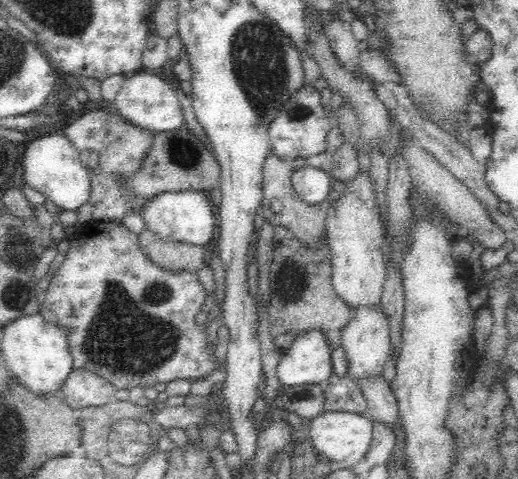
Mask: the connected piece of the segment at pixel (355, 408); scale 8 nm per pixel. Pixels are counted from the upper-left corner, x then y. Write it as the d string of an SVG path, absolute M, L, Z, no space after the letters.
M332 374L320 384L324 393L324 411L353 412L359 415L367 411L366 399L358 382Z

